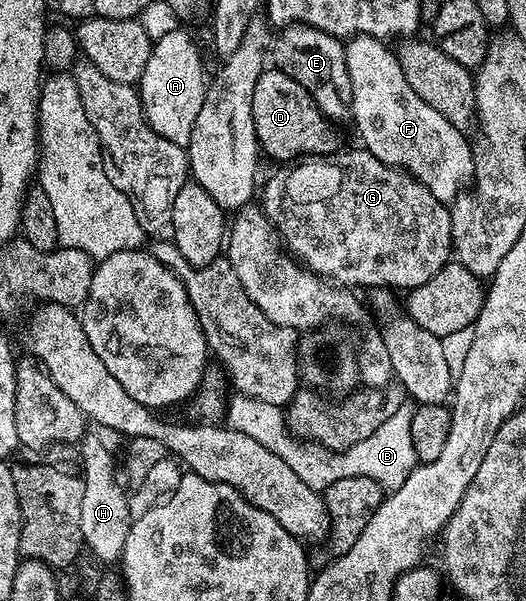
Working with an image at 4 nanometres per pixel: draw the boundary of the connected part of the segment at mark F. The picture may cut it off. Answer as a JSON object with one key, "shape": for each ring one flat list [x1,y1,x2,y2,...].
{"shape":[[356,34,354,37,350,38,345,45,345,53,346,53,346,65,351,81,351,89,352,89,352,99,351,99,351,121,354,121,357,131,362,139,360,141,364,148,368,153,371,153,375,158,381,159,383,163,386,165,391,165,395,168,400,168,411,174,411,176,418,179,419,182,422,183,423,186,426,187,427,190,430,191,431,194,437,198,438,201,442,201,444,203,449,203,455,199,463,190,464,187,472,180,474,173,474,159,473,159,473,151,472,144,470,140,467,138,464,139,464,132,459,130,457,127,453,126,453,123,449,121,449,119,445,119,443,115,439,111,433,109,433,107,429,106,425,100,421,99,419,95,417,95,416,91,414,91,413,87,410,86,409,81,405,78,404,71,401,69,400,61,398,58,398,54,393,50,389,50,386,46,387,43,383,42,380,38,373,36,365,36,363,34]]}

